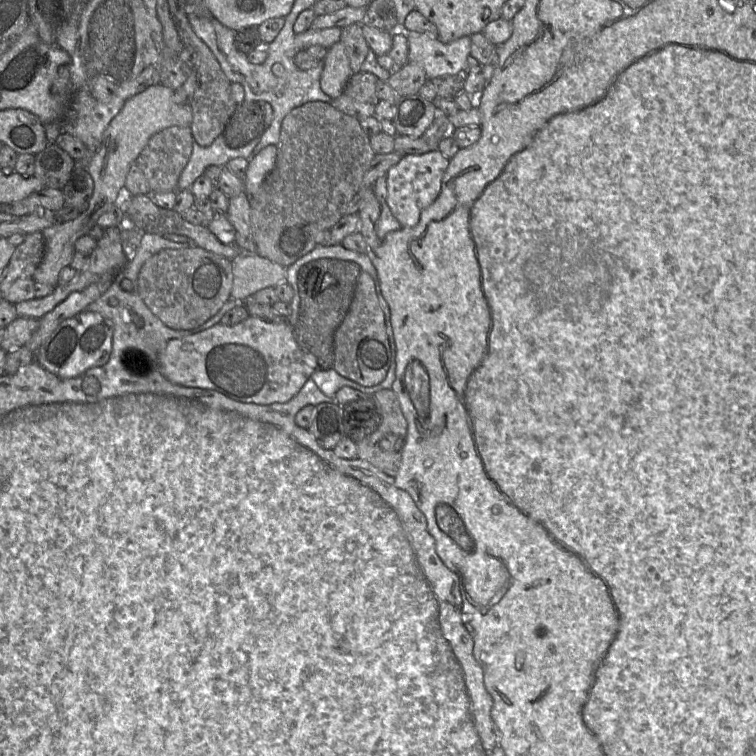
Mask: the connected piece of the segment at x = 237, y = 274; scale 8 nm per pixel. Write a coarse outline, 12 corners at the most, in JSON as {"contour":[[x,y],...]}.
{"contour":[[256,254],[233,262],[231,298],[286,280],[286,268]]}

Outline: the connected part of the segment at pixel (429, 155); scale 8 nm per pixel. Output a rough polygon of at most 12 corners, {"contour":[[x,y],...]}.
{"contour":[[404,155],[387,176],[387,204],[405,228],[439,196],[449,160]]}

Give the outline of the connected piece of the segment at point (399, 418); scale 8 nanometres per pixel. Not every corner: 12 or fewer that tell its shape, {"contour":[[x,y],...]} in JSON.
{"contour":[[392,388],[374,396],[382,423],[358,458],[395,478],[407,421]]}

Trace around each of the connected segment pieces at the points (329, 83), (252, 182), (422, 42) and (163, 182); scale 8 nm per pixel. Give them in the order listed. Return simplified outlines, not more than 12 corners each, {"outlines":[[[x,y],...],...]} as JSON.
{"outlines":[[[343,44],[329,48],[321,90],[338,98],[353,75]],[[268,145],[249,159],[243,179],[249,197],[273,170],[277,146]],[[407,32],[408,63],[427,79],[466,73],[469,36]],[[191,127],[154,134],[135,164],[151,194],[177,192]]]}

